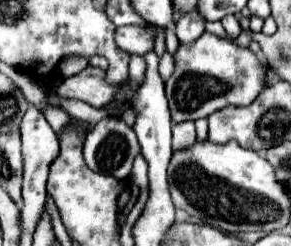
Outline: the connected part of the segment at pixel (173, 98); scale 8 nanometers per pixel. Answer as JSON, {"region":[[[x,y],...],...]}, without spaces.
{"region":[[[205,32],[197,42],[191,46],[179,46],[175,54],[175,72],[167,80],[167,98],[169,98],[169,108],[171,108],[171,118],[173,122],[185,122],[185,120],[197,120],[197,118],[207,118],[215,110],[221,110],[223,106],[247,106],[251,104],[263,90],[267,88],[267,70],[253,54],[249,48],[239,48],[235,42],[217,38],[209,32]]]}

